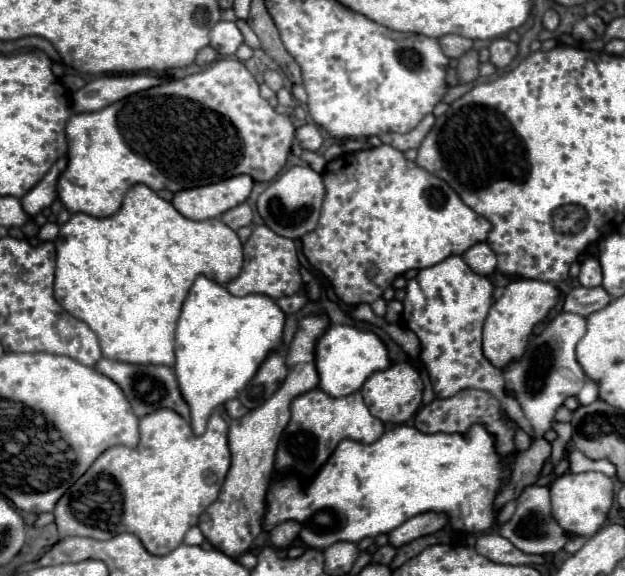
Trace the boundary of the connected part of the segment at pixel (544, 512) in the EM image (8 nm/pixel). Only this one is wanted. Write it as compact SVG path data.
M527 486L523 490L523 494L517 498L517 510L513 514L513 518L499 526L499 534L505 536L509 542L513 542L519 550L527 552L527 554L555 554L559 552L565 542L567 542L567 534L565 530L555 522L553 514L551 514L551 502L549 502L549 490L547 486Z

